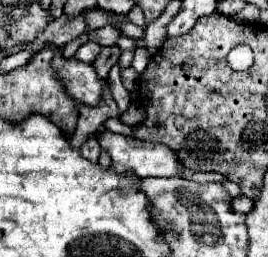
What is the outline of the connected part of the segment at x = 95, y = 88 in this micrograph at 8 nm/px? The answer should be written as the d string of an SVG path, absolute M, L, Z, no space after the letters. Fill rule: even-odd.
M54 58L54 66L64 80L64 86L72 98L88 106L100 106L102 94L106 90L106 80L100 80L96 68L92 64L80 62L76 58Z

